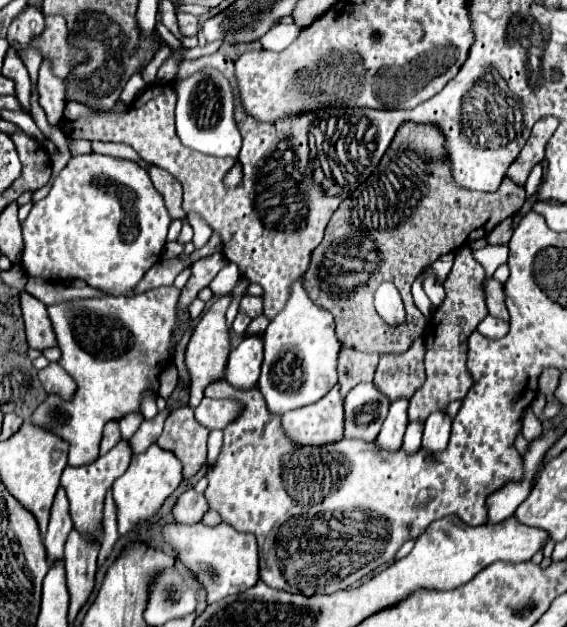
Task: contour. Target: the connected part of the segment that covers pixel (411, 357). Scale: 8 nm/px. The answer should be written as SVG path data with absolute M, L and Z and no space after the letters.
M418 338L404 354L384 354L374 376L374 384L390 402L406 398L424 384L424 342Z

